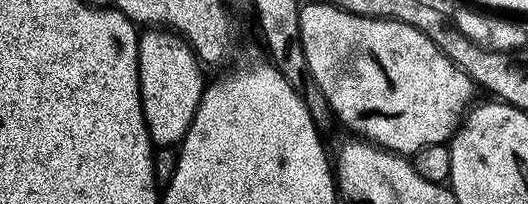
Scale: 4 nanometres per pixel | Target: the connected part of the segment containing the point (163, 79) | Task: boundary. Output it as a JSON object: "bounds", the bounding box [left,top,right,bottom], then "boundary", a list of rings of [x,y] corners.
{"bounds":[140,29,206,148],"boundary":[[[148,29],[140,35],[140,100],[148,135],[157,148],[175,148],[183,140],[204,96],[206,78],[192,47],[171,29]]]}

